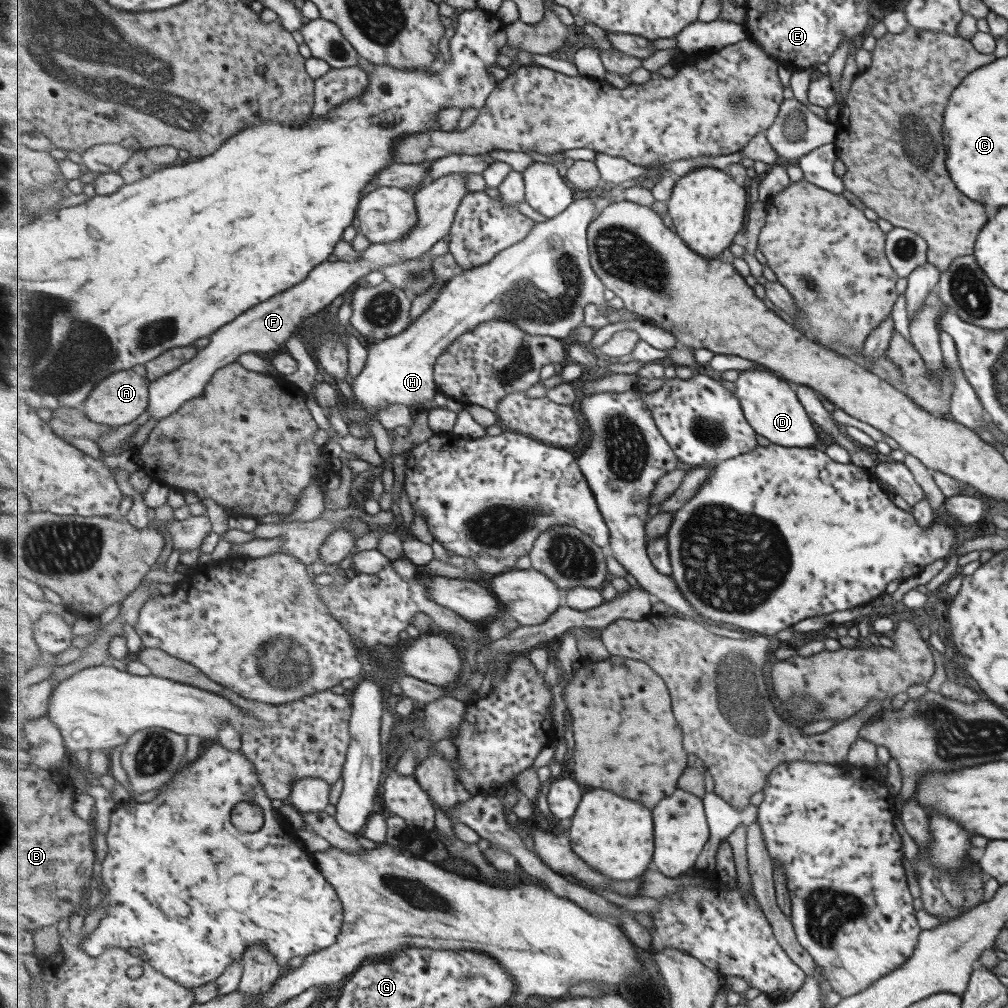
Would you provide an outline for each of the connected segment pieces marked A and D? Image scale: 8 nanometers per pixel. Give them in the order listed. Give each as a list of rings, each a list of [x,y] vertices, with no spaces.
[[[135,370],[116,372],[102,380],[89,395],[82,408],[89,420],[99,424],[120,427],[135,422],[150,405],[150,381]]]
[[[749,369],[739,372],[736,395],[742,402],[743,412],[755,430],[771,443],[784,447],[811,447],[817,440],[817,432],[802,404],[797,402],[797,392],[793,392],[785,379],[770,369]]]

